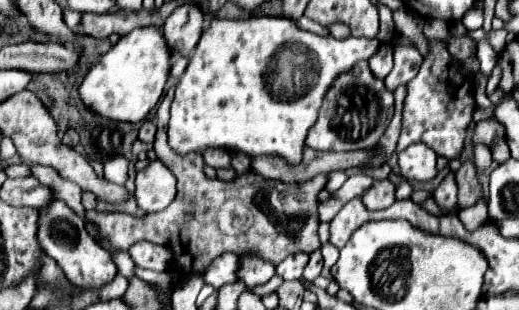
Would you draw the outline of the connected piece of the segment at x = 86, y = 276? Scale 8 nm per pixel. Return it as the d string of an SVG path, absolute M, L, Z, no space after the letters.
M53 200L47 210L43 210L43 214L39 216L39 244L45 250L47 256L51 256L65 272L65 276L75 284L81 286L85 290L89 288L101 288L105 284L109 284L115 274L117 268L111 262L111 254L107 250L103 250L85 230L83 220L63 202L63 200Z

